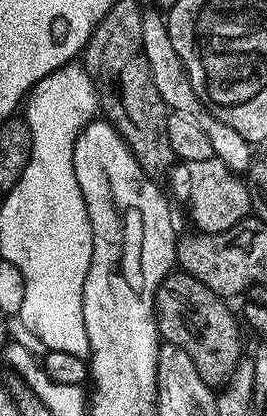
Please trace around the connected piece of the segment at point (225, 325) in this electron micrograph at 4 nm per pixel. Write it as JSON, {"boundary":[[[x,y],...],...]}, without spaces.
{"boundary":[[[174,272],[159,284],[153,298],[153,309],[157,311],[157,333],[166,343],[183,349],[194,361],[199,376],[209,387],[217,388],[232,373],[239,357],[238,351],[229,350],[225,342],[237,338],[237,326],[229,315],[226,299],[211,292],[189,274]]]}

